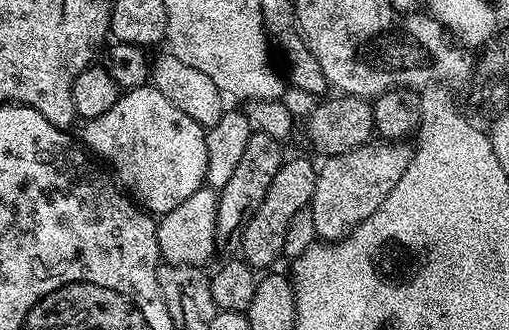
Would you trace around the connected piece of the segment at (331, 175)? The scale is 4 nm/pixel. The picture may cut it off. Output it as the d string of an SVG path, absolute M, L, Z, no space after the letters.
M370 141L349 152L326 158L325 164L317 167L313 202L307 210L315 217L318 240L344 239L364 219L371 217L383 201L387 201L387 193L391 193L391 189L399 185L399 177L407 173L407 165L414 153L414 148L409 145L405 141Z

